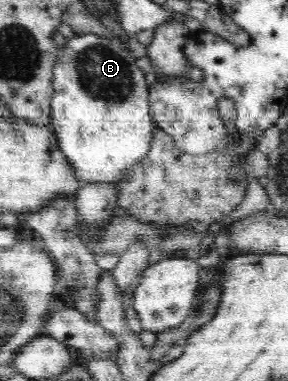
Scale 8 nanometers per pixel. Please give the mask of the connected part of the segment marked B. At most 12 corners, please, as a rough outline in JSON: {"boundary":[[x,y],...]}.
{"boundary":[[125,43],[59,49],[50,126],[81,185],[151,148],[150,86]]}

